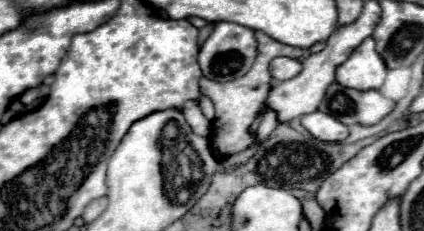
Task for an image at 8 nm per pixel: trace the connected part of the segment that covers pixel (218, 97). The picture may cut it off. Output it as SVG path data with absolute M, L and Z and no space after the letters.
M262 31L254 33L258 39L258 55L256 61L252 65L252 69L242 77L242 79L234 79L230 83L218 83L218 81L210 81L206 77L200 79L200 93L210 97L210 101L214 103L216 109L216 119L212 121L212 133L210 133L210 145L220 161L222 167L234 167L234 165L242 165L244 161L248 161L254 151L254 137L248 133L248 127L252 125L252 121L256 119L256 115L260 113L270 89L272 89L272 75L270 75L270 61L276 57L292 57L292 59L300 59L304 55L304 49L298 47L288 47L282 45L278 41L274 41L272 37L268 37Z

